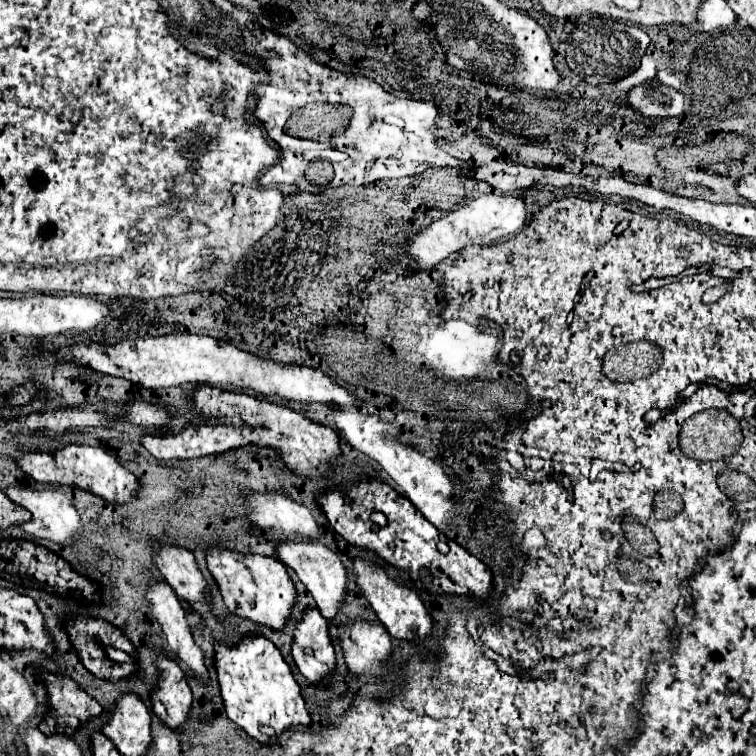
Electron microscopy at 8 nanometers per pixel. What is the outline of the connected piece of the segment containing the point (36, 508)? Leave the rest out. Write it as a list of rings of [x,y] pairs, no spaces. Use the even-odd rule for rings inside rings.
[[[6,488],[4,494],[18,506],[26,508],[30,514],[32,514],[32,520],[22,524],[22,528],[34,536],[34,538],[46,538],[46,540],[52,540],[52,542],[58,542],[58,544],[64,544],[64,542],[70,542],[72,536],[76,532],[80,532],[80,518],[78,518],[78,512],[72,504],[72,500],[58,488],[46,488],[46,490],[32,490],[32,488]]]

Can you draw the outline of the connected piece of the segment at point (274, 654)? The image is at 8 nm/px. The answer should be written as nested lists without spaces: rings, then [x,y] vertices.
[[[248,632],[234,646],[214,642],[214,668],[218,672],[220,696],[228,718],[254,740],[272,742],[258,730],[258,724],[272,726],[276,736],[290,726],[310,724],[310,714],[300,694],[300,686],[294,680],[280,650],[266,636]]]

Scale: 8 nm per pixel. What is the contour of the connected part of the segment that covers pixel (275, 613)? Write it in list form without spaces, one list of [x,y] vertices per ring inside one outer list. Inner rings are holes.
[[[210,546],[206,548],[206,564],[208,564],[208,572],[218,584],[224,604],[232,614],[240,618],[248,618],[256,624],[264,624],[272,630],[278,630],[284,626],[294,606],[296,590],[282,562],[270,556],[242,554],[242,552]]]

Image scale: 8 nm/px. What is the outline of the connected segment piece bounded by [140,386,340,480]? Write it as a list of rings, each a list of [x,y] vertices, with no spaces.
[[[198,386],[192,390],[190,398],[194,402],[196,412],[202,416],[196,428],[184,430],[182,434],[172,434],[172,436],[152,436],[152,434],[142,436],[140,440],[142,446],[154,458],[158,460],[198,458],[198,456],[220,454],[238,446],[258,444],[258,446],[272,446],[292,472],[328,480],[330,460],[340,454],[338,434],[332,428],[316,424],[286,406],[278,406],[248,394],[224,392],[210,386]]]

